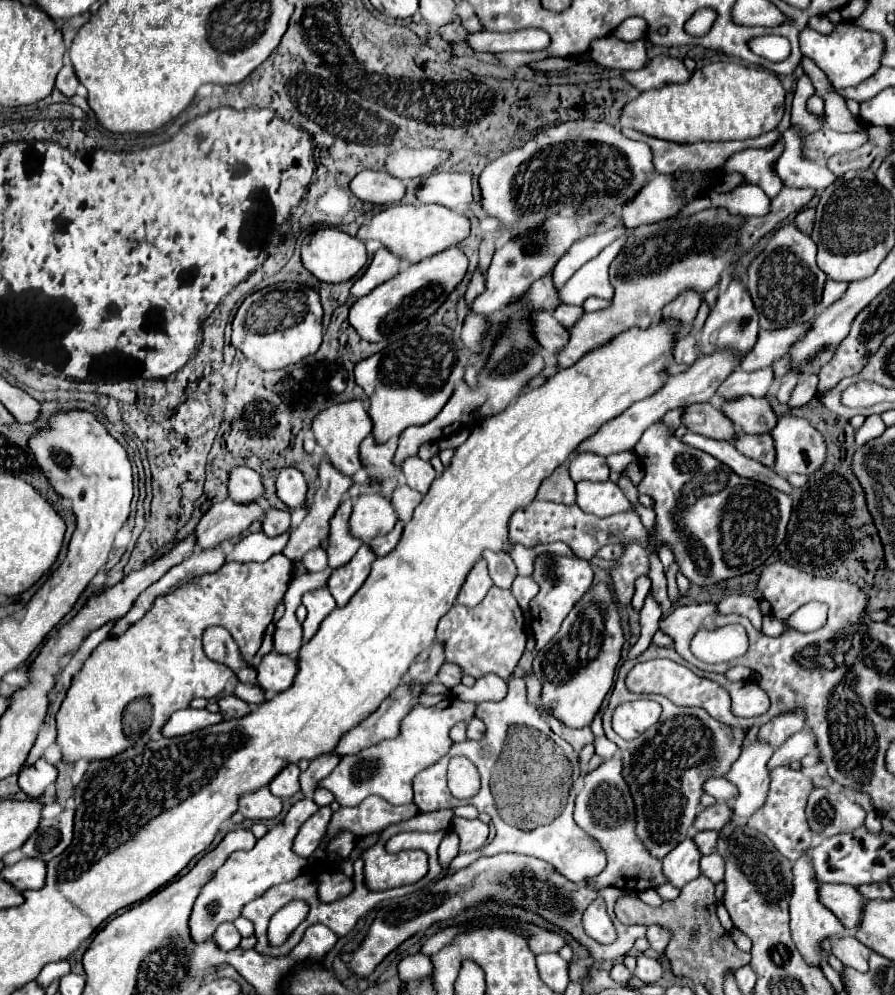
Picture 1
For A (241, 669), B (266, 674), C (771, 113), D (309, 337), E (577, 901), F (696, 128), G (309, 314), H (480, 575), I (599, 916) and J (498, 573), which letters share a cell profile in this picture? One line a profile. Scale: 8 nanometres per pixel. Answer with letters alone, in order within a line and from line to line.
A
B
C F
D G
E
H
I
J

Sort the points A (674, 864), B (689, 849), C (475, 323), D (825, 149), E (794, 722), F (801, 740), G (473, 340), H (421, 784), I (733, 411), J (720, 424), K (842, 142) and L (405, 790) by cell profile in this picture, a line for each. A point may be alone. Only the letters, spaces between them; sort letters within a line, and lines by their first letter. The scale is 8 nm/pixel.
A B
C G
D K
E
F
H
I
J
L

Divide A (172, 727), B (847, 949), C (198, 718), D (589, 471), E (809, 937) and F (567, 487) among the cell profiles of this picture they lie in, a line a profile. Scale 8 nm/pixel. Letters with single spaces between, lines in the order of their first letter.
A C
B
D
E
F

